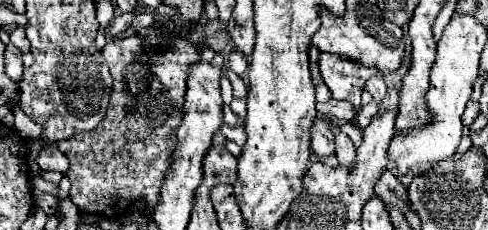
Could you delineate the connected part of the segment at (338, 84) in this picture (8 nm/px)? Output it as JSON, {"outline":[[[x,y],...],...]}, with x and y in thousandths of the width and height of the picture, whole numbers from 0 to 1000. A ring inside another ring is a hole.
{"outline":[[[668,222],[656,230],[652,283],[680,422],[717,439],[730,465],[738,465],[738,413],[746,396],[750,352],[762,326],[779,317],[775,291],[742,291],[742,274],[697,257],[697,239],[672,239]]]}

